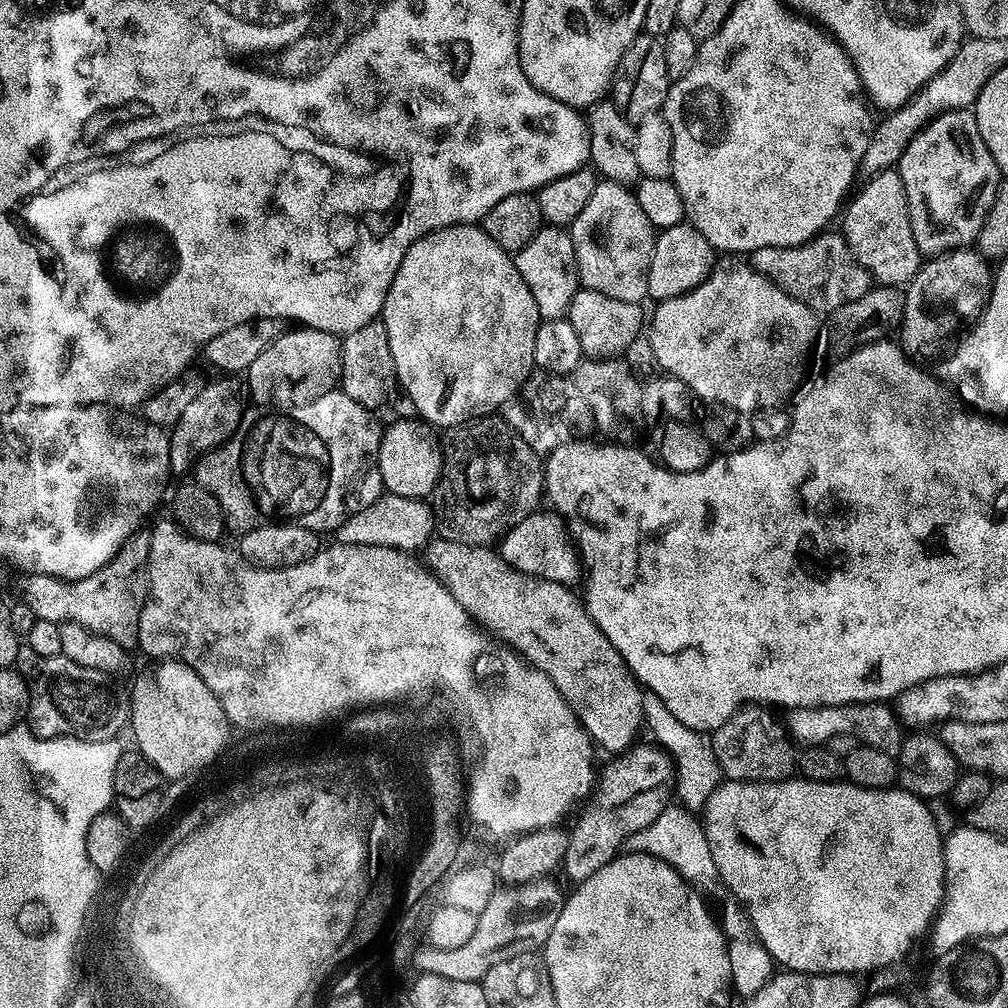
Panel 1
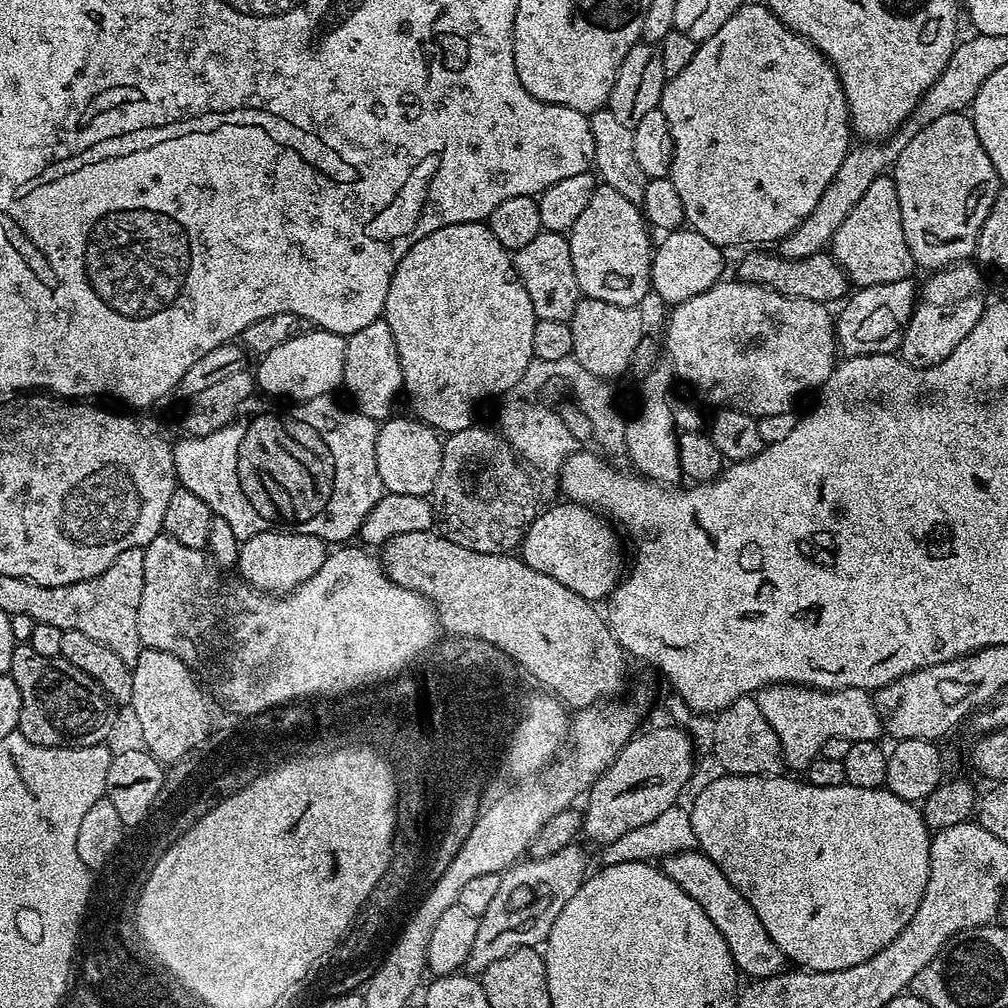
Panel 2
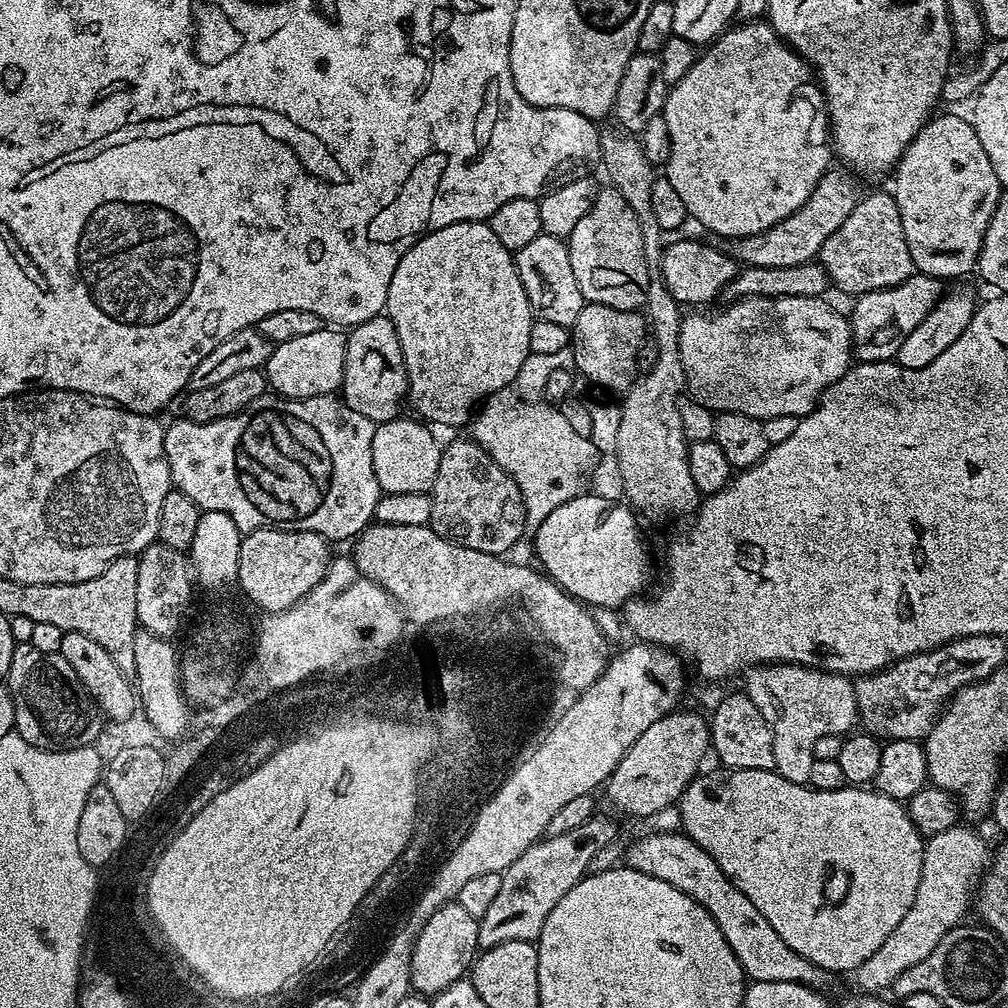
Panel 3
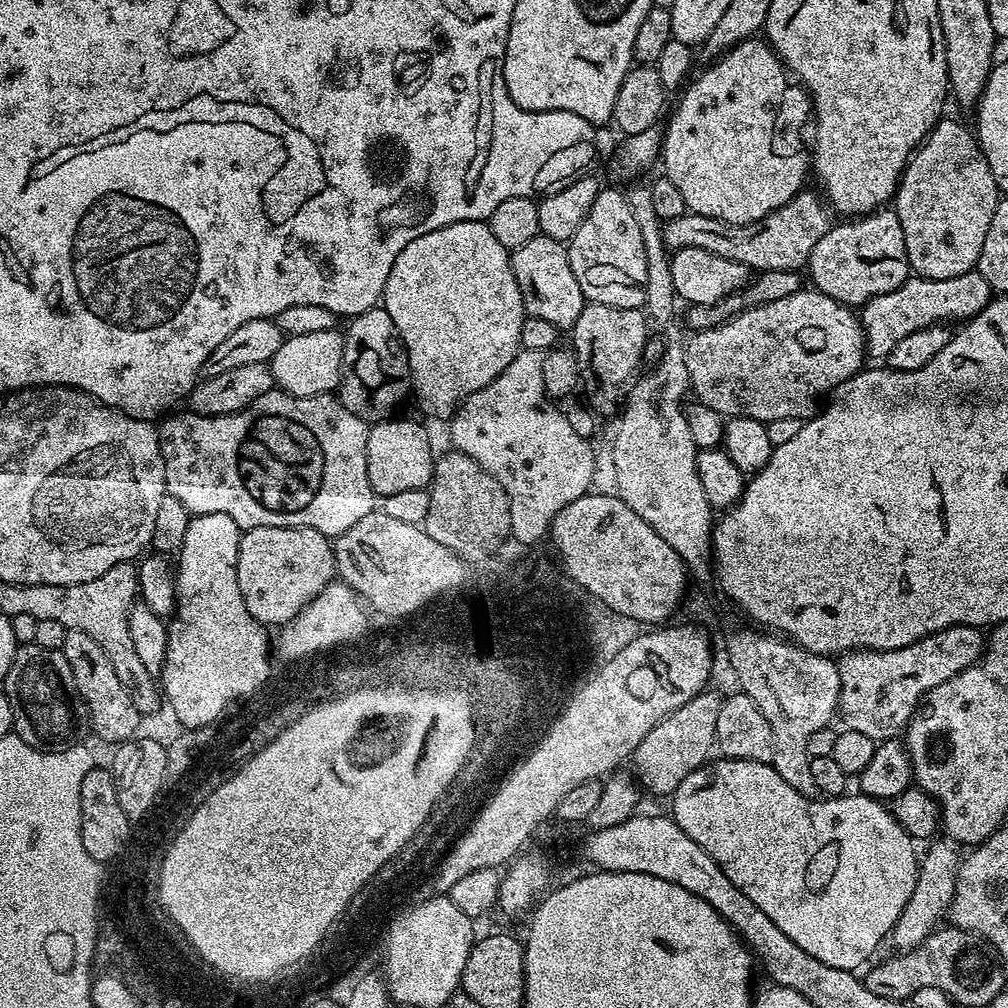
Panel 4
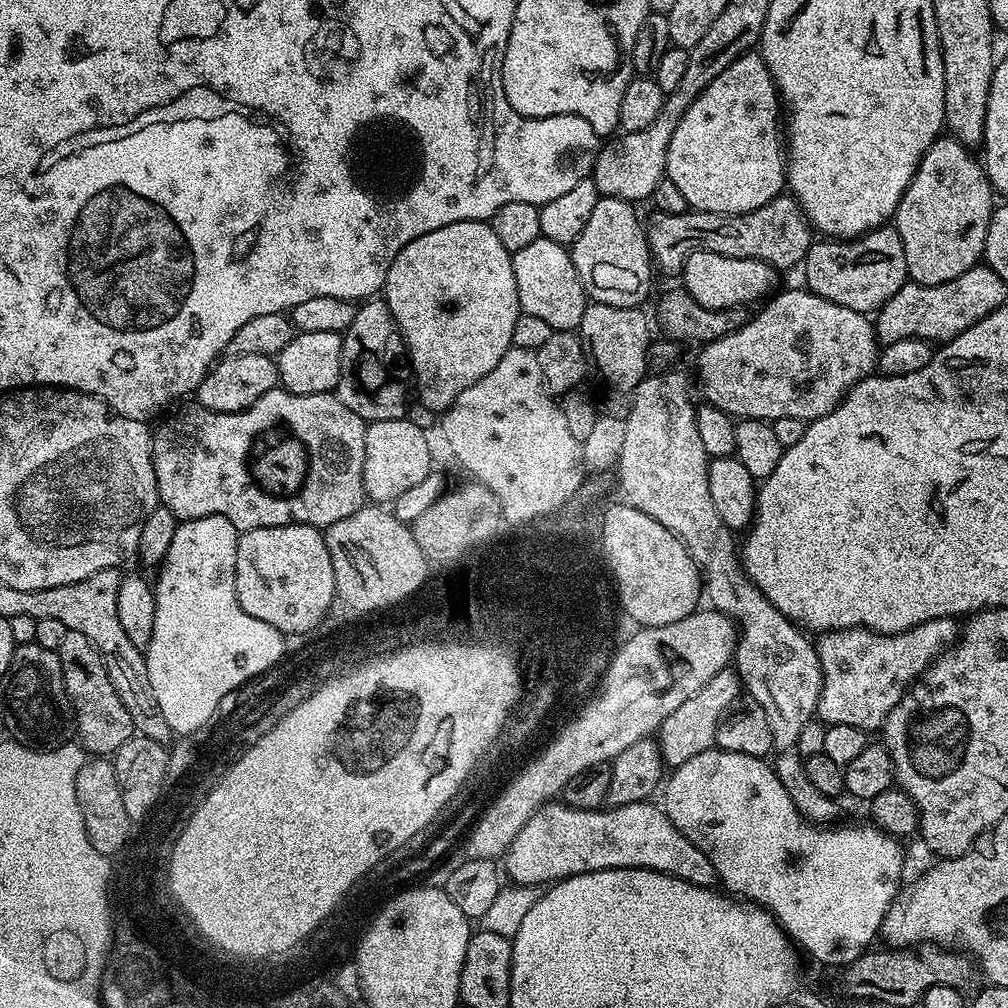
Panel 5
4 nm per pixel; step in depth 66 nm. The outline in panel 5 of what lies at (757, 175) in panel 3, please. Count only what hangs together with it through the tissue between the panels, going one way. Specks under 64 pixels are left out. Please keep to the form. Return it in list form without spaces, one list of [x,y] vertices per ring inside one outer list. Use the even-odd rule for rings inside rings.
[[[759,51],[745,52],[734,63],[726,66],[698,98],[694,106],[682,114],[674,138],[670,138],[670,150],[666,154],[667,179],[678,186],[689,209],[723,216],[745,216],[760,206],[766,206],[786,188],[786,148],[782,143],[782,101],[776,84],[766,70],[766,62]]]

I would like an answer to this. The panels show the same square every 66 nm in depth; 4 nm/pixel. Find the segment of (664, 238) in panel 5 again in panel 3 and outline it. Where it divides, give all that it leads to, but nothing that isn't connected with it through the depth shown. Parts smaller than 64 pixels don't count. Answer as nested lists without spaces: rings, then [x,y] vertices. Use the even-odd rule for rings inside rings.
[[[829,167],[828,172],[814,186],[814,194],[790,218],[782,218],[770,230],[762,234],[747,236],[745,240],[735,241],[730,248],[731,255],[744,266],[802,266],[813,263],[822,250],[822,242],[850,218],[858,199],[856,179],[853,173],[841,167]]]

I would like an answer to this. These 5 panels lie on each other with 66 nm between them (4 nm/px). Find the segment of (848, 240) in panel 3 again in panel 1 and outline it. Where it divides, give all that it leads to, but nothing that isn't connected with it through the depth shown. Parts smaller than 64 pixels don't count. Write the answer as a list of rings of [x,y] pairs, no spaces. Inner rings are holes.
[[[888,168],[885,172],[879,172],[876,176],[867,177],[863,181],[864,189],[847,201],[843,209],[844,228],[842,235],[848,243],[848,249],[852,259],[860,264],[872,275],[873,281],[880,286],[904,286],[909,280],[913,280],[922,263],[922,257],[918,246],[914,242],[914,234],[910,230],[910,210],[906,206],[906,186],[902,186],[902,178],[896,168]]]

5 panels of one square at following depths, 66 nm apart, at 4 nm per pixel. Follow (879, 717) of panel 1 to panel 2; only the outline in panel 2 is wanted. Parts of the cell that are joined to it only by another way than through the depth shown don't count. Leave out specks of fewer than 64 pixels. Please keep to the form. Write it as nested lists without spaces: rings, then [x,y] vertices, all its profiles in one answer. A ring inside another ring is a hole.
[[[766,684],[754,699],[766,722],[774,726],[774,734],[778,734],[785,765],[796,774],[803,773],[810,761],[820,755],[822,742],[830,738],[879,741],[882,736],[875,701],[863,688],[829,690],[806,688],[803,684]]]

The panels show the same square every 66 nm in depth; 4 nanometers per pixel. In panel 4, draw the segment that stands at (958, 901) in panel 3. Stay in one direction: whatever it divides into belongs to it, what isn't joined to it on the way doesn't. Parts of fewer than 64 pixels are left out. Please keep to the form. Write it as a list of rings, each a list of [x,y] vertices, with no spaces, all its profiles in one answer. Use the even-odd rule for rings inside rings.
[[[947,838],[933,839],[927,848],[928,853],[925,856],[923,853],[918,864],[914,894],[910,894],[910,902],[906,902],[898,922],[890,933],[890,944],[893,944],[896,947],[893,949],[896,950],[916,948],[927,936],[932,935],[943,921],[940,919],[943,916],[945,919],[946,913],[951,909],[952,899],[956,893],[956,875],[962,859],[961,849]]]

